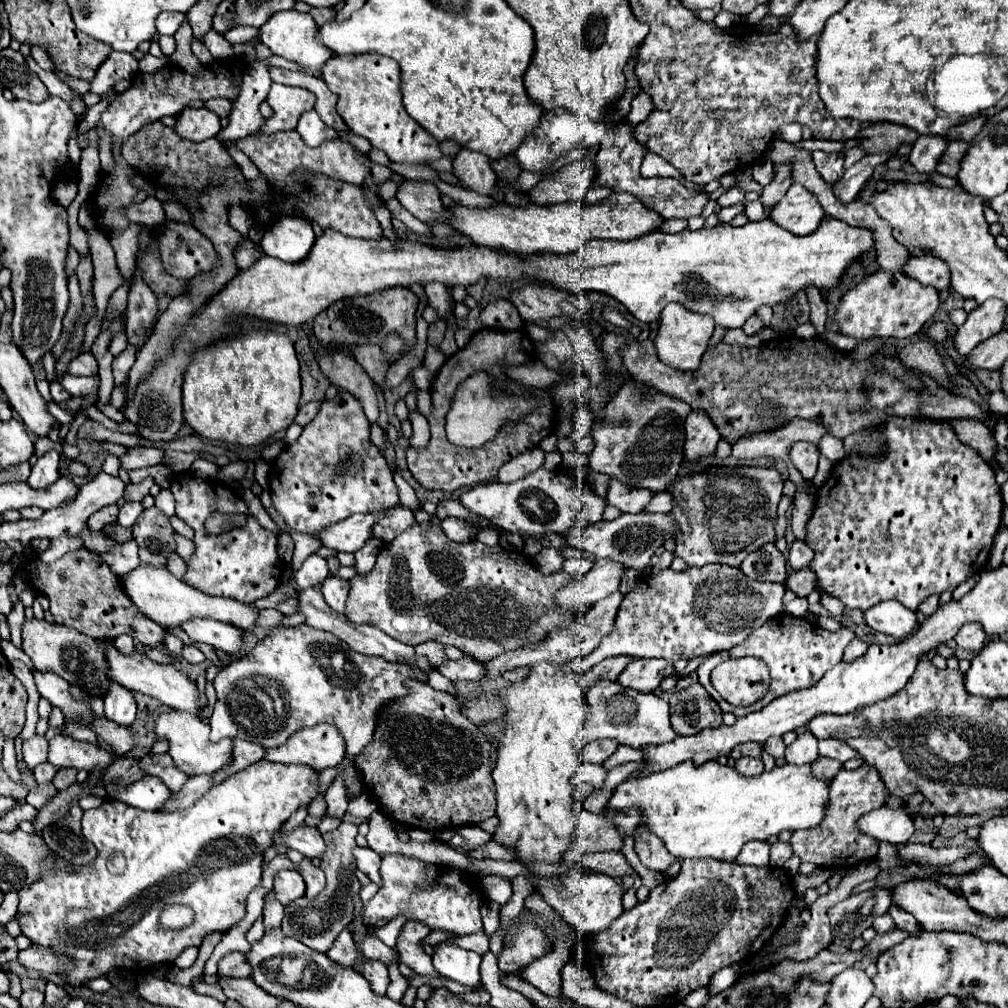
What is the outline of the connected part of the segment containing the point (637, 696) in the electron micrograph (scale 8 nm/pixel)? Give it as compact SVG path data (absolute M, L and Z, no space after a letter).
M605 681L595 683L587 697L589 705L587 721L581 727L575 743L577 743L577 755L581 759L583 747L595 739L617 739L621 745L631 745L635 749L641 749L643 745L659 745L667 743L669 739L675 739L673 727L669 727L669 703L653 693L639 693L633 689L623 691L623 687L617 681Z

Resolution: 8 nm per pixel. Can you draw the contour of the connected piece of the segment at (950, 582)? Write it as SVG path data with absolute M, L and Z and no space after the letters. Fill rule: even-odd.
M889 417L883 423L883 433L889 439L889 453L883 459L871 459L871 457L859 457L859 455L847 455L845 459L841 459L831 477L825 481L825 485L819 489L817 495L817 503L813 509L811 519L807 521L807 545L813 549L815 559L811 563L811 571L817 573L819 579L819 587L825 593L831 593L833 597L837 597L845 607L851 609L869 609L881 601L889 601L895 599L899 601L903 607L917 611L917 607L921 605L921 601L925 601L929 595L937 593L941 595L943 591L953 591L959 583L967 581L975 569L977 573L981 573L987 567L987 559L989 559L989 551L993 545L993 539L1001 527L1001 515L1003 515L1003 499L1001 499L1001 491L999 485L995 483L995 471L991 469L989 463L983 461L983 457L973 451L971 447L963 445L953 427L947 421L933 421L933 419L901 419L901 417Z

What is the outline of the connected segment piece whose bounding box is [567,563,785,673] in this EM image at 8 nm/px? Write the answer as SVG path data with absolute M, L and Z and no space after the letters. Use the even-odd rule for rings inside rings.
M729 565L689 567L681 573L673 569L653 571L641 579L635 591L623 597L613 635L607 635L593 655L571 661L567 671L575 669L575 673L585 673L601 659L613 655L629 655L635 659L659 657L675 663L677 659L691 661L711 651L727 651L783 611L783 593L783 585L753 581L745 577L741 569Z

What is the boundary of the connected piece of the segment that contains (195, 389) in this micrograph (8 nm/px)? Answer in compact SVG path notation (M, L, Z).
M245 331L233 339L219 341L195 353L183 381L183 415L189 427L205 439L253 447L265 443L277 431L283 431L293 423L299 407L299 397L299 361L291 339L275 331Z

